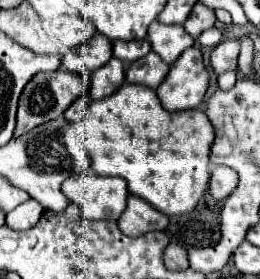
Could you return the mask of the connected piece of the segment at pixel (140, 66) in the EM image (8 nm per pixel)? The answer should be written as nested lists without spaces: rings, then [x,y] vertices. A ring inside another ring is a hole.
[[[151,50],[147,56],[143,56],[143,60],[135,60],[127,66],[125,78],[129,84],[143,84],[155,90],[167,76],[167,72],[169,64],[165,64],[161,56]]]

